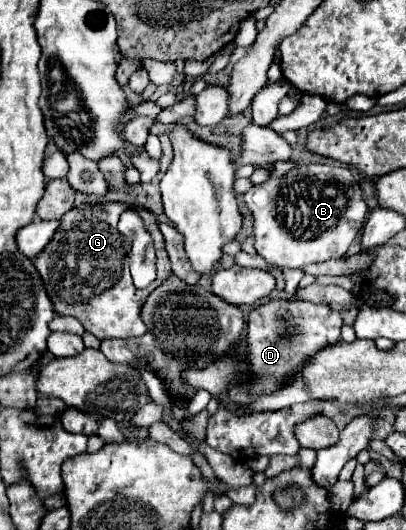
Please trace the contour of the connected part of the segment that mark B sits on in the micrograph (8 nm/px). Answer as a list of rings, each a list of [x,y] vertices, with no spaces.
[[[312,164],[290,170],[278,180],[266,180],[244,196],[246,208],[254,216],[254,248],[258,256],[262,256],[268,264],[278,268],[300,268],[304,264],[326,262],[332,258],[342,258],[358,232],[362,230],[364,216],[368,212],[366,202],[362,200],[362,190],[356,174],[346,166],[328,166],[328,164]]]

